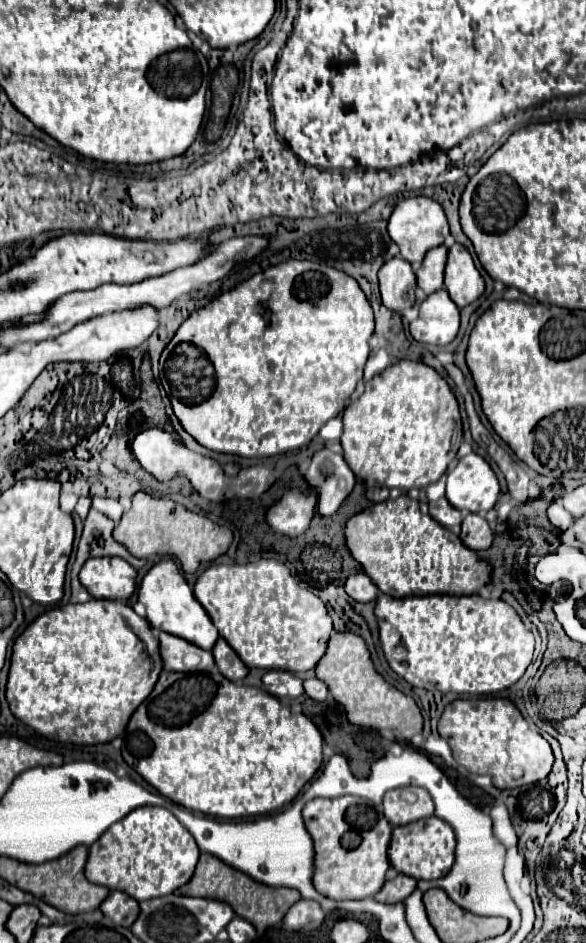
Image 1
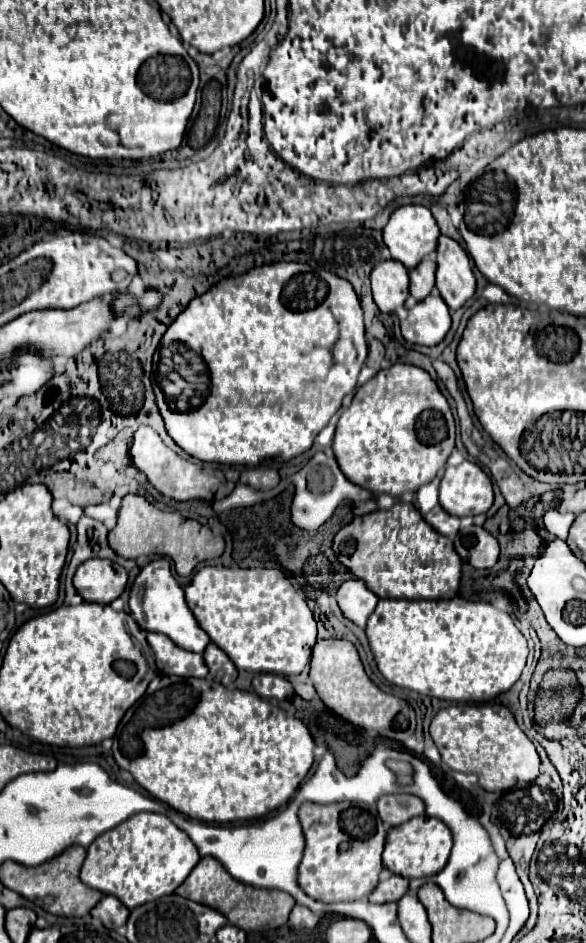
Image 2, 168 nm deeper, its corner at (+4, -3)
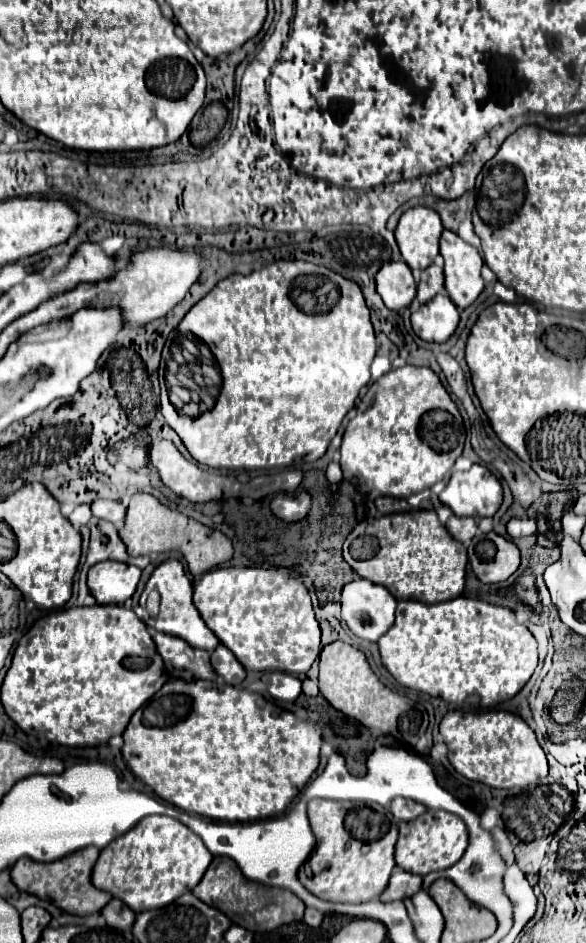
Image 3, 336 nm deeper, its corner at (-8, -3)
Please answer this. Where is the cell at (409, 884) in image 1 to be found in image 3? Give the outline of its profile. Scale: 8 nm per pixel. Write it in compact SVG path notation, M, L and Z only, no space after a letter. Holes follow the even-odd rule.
M399 871L391 877L387 889L381 893L381 901L403 901L413 897L421 889L421 877L413 873Z

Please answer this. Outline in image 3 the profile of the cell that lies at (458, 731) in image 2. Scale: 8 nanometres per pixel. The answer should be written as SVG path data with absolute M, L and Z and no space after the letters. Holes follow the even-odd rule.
M449 711L439 731L449 749L449 761L457 773L471 781L485 783L497 789L525 789L537 785L547 777L547 757L533 733L533 729L515 713L509 711ZM469 721L471 735L469 735ZM513 743L513 747L511 747ZM513 749L513 753L511 753ZM497 755L497 757L493 757Z

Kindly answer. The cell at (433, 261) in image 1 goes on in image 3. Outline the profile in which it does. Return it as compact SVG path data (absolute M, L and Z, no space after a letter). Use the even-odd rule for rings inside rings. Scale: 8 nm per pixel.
M429 265L425 271L421 271L419 285L417 285L417 299L421 303L431 301L435 295L443 293L443 267L439 265Z

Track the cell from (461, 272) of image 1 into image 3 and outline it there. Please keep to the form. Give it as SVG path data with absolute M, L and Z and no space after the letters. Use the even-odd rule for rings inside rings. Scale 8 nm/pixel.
M443 231L441 255L445 257L445 289L451 301L459 309L465 309L483 291L481 279L483 259L473 245L465 243L453 231Z

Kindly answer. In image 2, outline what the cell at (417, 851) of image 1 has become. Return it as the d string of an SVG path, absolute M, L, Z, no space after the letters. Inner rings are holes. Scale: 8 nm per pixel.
M421 815L421 817L415 817L411 821L405 821L403 825L391 827L387 831L387 843L385 843L385 851L383 851L383 865L391 873L401 875L405 879L431 877L447 865L451 847L453 847L453 839L451 839L449 827L441 819Z

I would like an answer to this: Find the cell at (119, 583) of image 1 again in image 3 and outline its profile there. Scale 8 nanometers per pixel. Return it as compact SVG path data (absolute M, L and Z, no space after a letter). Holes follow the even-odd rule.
M101 561L89 569L87 587L97 603L123 603L129 599L139 583L141 569L121 561Z

